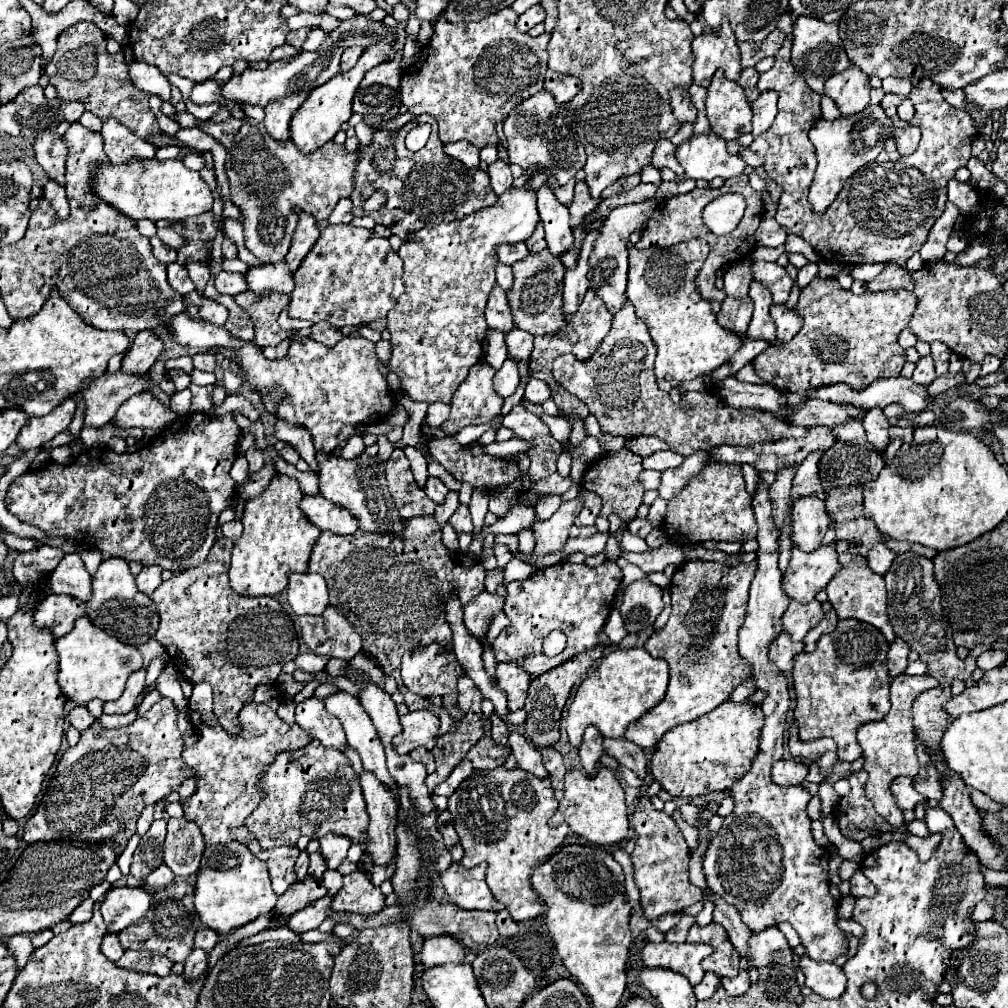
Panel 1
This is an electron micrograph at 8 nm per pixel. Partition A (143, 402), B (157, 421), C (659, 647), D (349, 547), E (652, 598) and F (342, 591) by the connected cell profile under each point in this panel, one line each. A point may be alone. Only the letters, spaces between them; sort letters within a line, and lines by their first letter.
A B
C
D F
E

